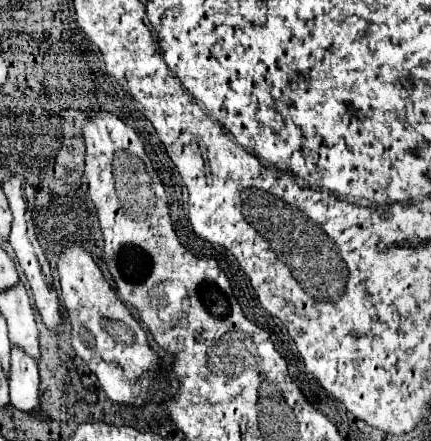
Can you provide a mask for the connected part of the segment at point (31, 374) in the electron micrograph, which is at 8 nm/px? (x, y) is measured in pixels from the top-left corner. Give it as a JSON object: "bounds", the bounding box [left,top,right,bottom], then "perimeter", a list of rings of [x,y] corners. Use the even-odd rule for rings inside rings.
{"bounds":[9,348,39,412],"perimeter":[[[11,348],[11,370],[9,370],[9,396],[11,404],[23,412],[37,410],[39,406],[39,370],[37,362],[25,354],[23,348]]]}

